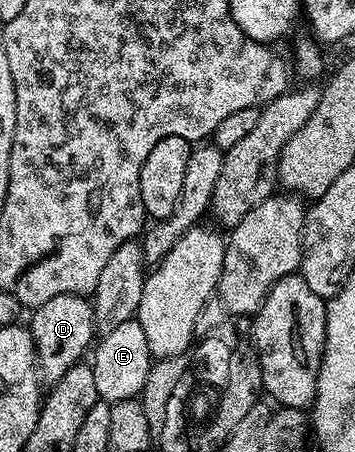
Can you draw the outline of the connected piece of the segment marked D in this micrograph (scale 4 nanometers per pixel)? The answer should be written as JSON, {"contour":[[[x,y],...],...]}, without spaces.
{"contour":[[[58,295],[53,297],[53,301],[45,301],[45,305],[30,312],[29,330],[35,342],[39,377],[44,384],[50,385],[61,381],[67,370],[86,356],[83,354],[86,353],[87,346],[88,351],[92,346],[97,332],[91,305],[92,300],[81,295]]]}

